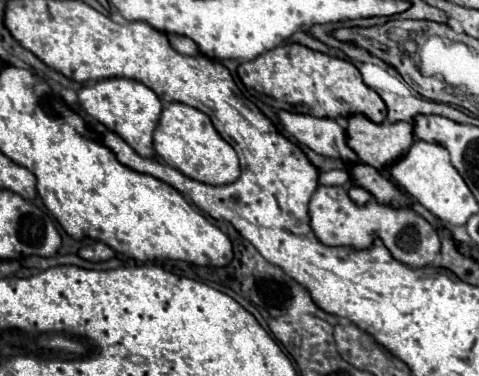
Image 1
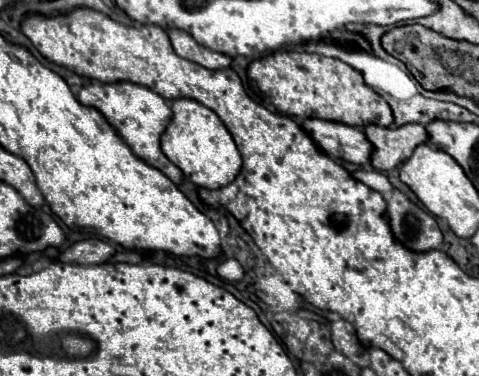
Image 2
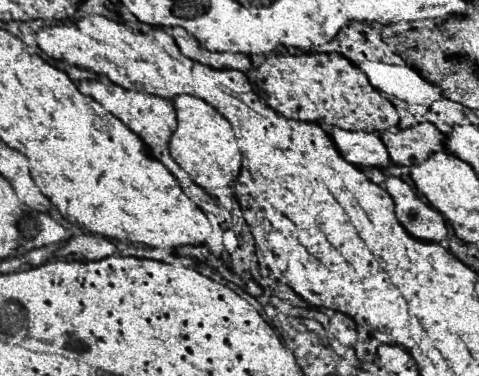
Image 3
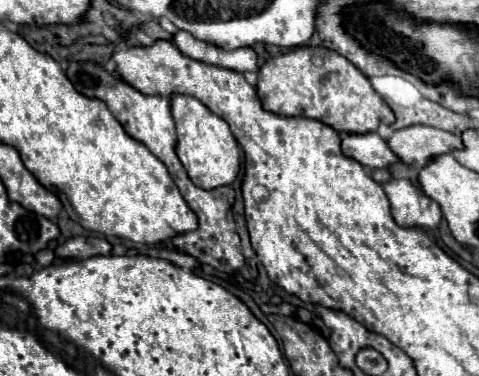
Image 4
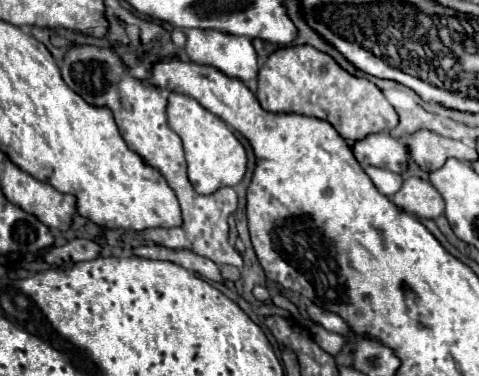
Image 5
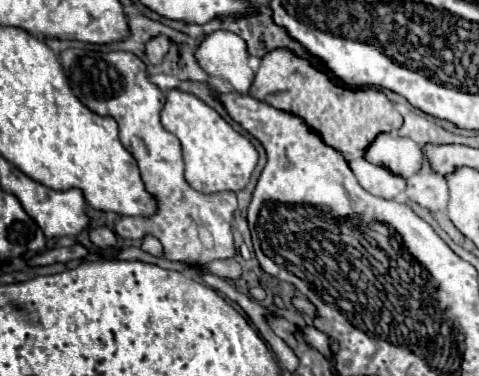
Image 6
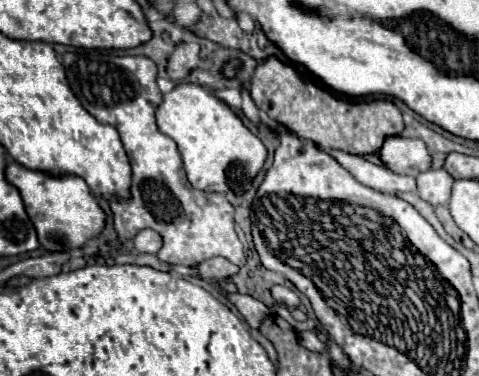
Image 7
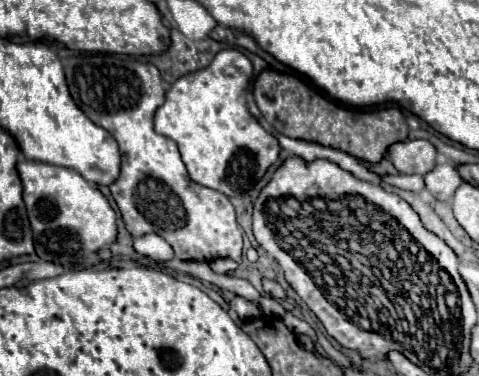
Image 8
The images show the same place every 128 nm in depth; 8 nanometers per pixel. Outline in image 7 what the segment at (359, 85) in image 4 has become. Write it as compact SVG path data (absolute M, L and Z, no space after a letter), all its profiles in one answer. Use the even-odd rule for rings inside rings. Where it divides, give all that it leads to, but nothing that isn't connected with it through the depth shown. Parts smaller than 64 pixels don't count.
M270 56L256 66L250 94L256 106L262 108L274 122L286 126L292 134L304 140L312 140L326 152L342 150L360 156L376 154L386 136L396 136L404 130L402 114L390 100L352 102L334 96L310 78L302 78L294 66L280 62L276 56Z

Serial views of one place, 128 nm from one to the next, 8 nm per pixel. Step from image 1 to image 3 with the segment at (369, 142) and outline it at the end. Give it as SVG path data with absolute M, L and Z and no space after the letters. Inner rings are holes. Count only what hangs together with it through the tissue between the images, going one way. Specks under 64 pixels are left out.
M428 122L410 124L404 128L388 128L380 132L380 142L388 152L388 160L396 166L416 164L424 154L436 150L442 138L444 136L436 130L436 126Z

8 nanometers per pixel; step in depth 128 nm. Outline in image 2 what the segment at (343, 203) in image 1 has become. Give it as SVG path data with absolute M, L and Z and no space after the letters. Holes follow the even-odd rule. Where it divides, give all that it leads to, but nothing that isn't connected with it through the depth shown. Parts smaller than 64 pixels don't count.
M400 190L386 196L386 220L394 238L412 252L430 252L442 244L442 232L434 216L412 204Z

